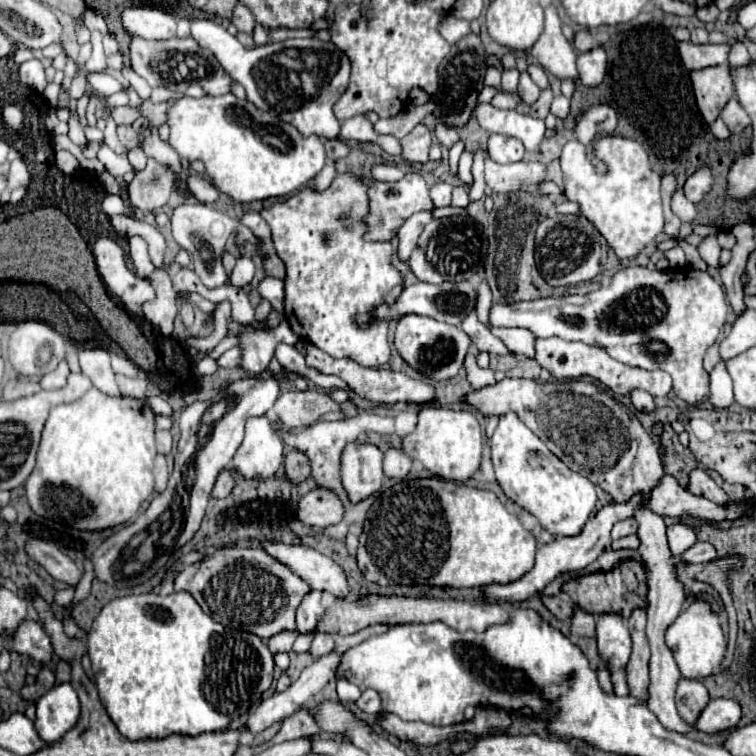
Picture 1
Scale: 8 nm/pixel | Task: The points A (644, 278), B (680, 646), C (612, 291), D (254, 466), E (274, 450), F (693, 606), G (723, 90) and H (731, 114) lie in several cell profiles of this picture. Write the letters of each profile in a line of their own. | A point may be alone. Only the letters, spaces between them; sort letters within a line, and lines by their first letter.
A C
B F
D E
G
H

